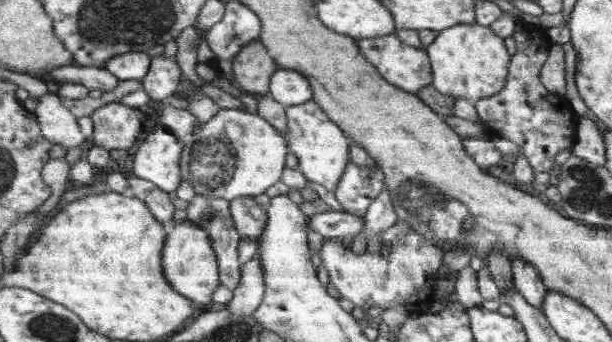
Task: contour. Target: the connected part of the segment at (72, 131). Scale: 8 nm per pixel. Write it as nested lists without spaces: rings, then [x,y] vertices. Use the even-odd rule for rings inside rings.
[[[48,92],[40,97],[35,112],[40,116],[44,140],[54,145],[71,148],[91,143],[87,134],[80,126],[80,119],[65,107],[62,97],[57,93]]]

